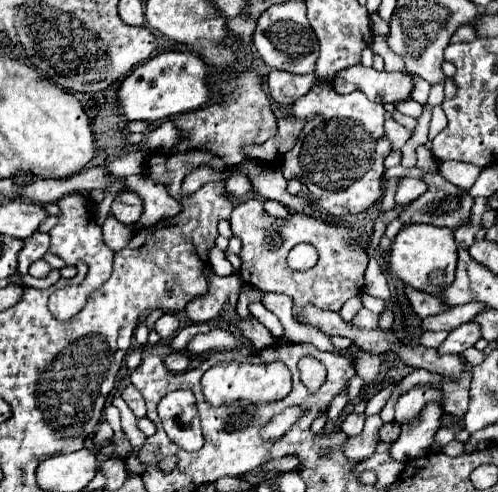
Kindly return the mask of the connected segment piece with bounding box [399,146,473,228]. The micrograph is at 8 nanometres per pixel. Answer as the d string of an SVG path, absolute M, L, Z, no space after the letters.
M419 146L417 148L417 154L419 154L419 160L417 160L417 166L421 168L427 168L427 176L425 176L425 182L429 184L429 190L419 196L415 202L407 204L403 214L399 216L399 220L403 220L405 224L433 224L433 226L449 226L449 228L459 228L459 222L463 218L467 218L471 214L471 206L473 206L473 196L469 196L465 190L461 190L459 186L451 184L449 180L445 180L437 168L435 168L435 158L433 154Z

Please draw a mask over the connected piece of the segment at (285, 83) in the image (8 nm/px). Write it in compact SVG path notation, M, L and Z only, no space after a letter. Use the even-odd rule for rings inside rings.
M271 70L267 76L271 98L283 106L291 106L297 98L305 96L311 90L311 86L317 82L319 78L313 72L297 76L283 70Z

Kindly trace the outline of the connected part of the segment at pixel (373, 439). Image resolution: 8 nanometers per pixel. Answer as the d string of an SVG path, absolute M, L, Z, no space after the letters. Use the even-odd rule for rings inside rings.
M367 416L365 428L359 436L353 436L345 444L345 454L349 460L367 460L379 442L379 428L383 426L383 420L379 416Z

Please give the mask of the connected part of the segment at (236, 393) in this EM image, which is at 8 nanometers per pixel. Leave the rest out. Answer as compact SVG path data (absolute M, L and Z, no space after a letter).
M221 362L209 368L201 380L203 394L211 406L219 407L237 400L247 402L271 402L281 400L291 392L291 372L283 362L271 364L239 364L239 362Z

